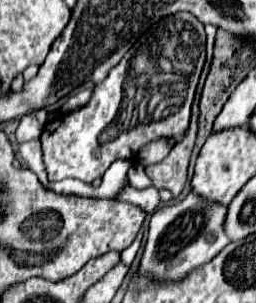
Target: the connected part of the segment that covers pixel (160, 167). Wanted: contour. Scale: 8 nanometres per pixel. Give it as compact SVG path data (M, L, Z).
M191 123L187 135L179 143L175 143L171 153L161 163L145 167L149 179L153 181L157 189L169 189L173 197L177 197L183 191L185 181L187 181L189 157L191 157L191 149L195 143L195 133L197 133L195 123Z

